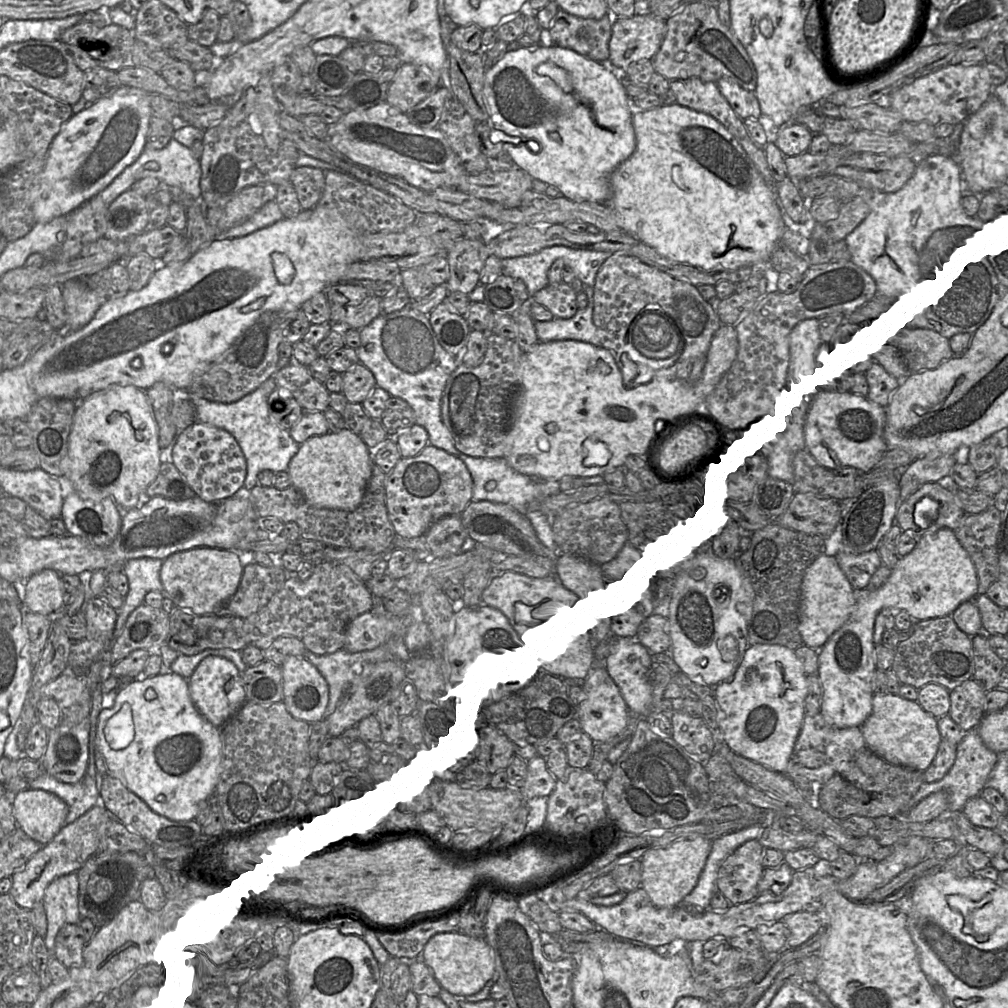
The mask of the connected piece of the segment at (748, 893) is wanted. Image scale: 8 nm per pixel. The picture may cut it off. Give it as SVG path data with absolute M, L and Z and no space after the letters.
M757 839L746 841L721 864L716 887L731 904L752 901L759 894L758 881L764 870L763 849Z

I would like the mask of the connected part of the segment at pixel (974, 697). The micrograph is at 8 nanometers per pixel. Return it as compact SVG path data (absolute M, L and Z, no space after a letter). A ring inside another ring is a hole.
M974 679L950 691L949 715L963 731L976 729L986 714L986 693Z

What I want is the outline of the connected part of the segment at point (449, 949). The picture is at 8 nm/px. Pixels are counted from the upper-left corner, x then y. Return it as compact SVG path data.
M447 932L432 936L422 951L422 961L432 971L442 989L455 997L478 993L495 974L495 956L484 938Z

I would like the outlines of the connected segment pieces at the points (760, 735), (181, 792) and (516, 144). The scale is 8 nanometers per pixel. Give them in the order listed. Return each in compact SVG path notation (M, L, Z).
M777 644L749 645L730 682L714 687L721 740L740 756L785 774L806 714L807 675L795 651Z
M157 674L144 680L133 680L121 689L114 706L101 710L97 737L110 775L121 780L152 811L171 821L195 820L216 789L222 760L221 728L212 725L198 712L190 697L188 679L179 674Z
M547 40L541 42L542 45L539 47L508 51L494 65L486 69L483 94L485 106L489 114L489 122L492 129L494 128L505 133L504 152L513 159L521 170L527 172L533 179L557 187L567 199L605 203L611 193L611 174L622 162L632 155L636 148L636 136L632 123L632 100L630 100L626 93L624 82L608 71L602 63L587 59L571 49L553 45Z

